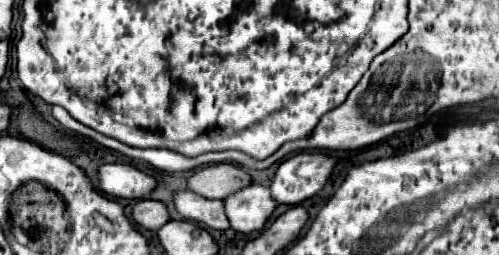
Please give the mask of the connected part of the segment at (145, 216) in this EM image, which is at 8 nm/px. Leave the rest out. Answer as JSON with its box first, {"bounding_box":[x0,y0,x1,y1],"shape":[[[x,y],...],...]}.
{"bounding_box":[132,199,170,231],"shape":[[[142,199],[138,201],[134,207],[132,207],[132,219],[144,227],[144,229],[150,229],[150,231],[156,231],[160,229],[170,217],[168,217],[168,211],[164,207],[164,203],[160,201],[150,201],[150,199]]]}

